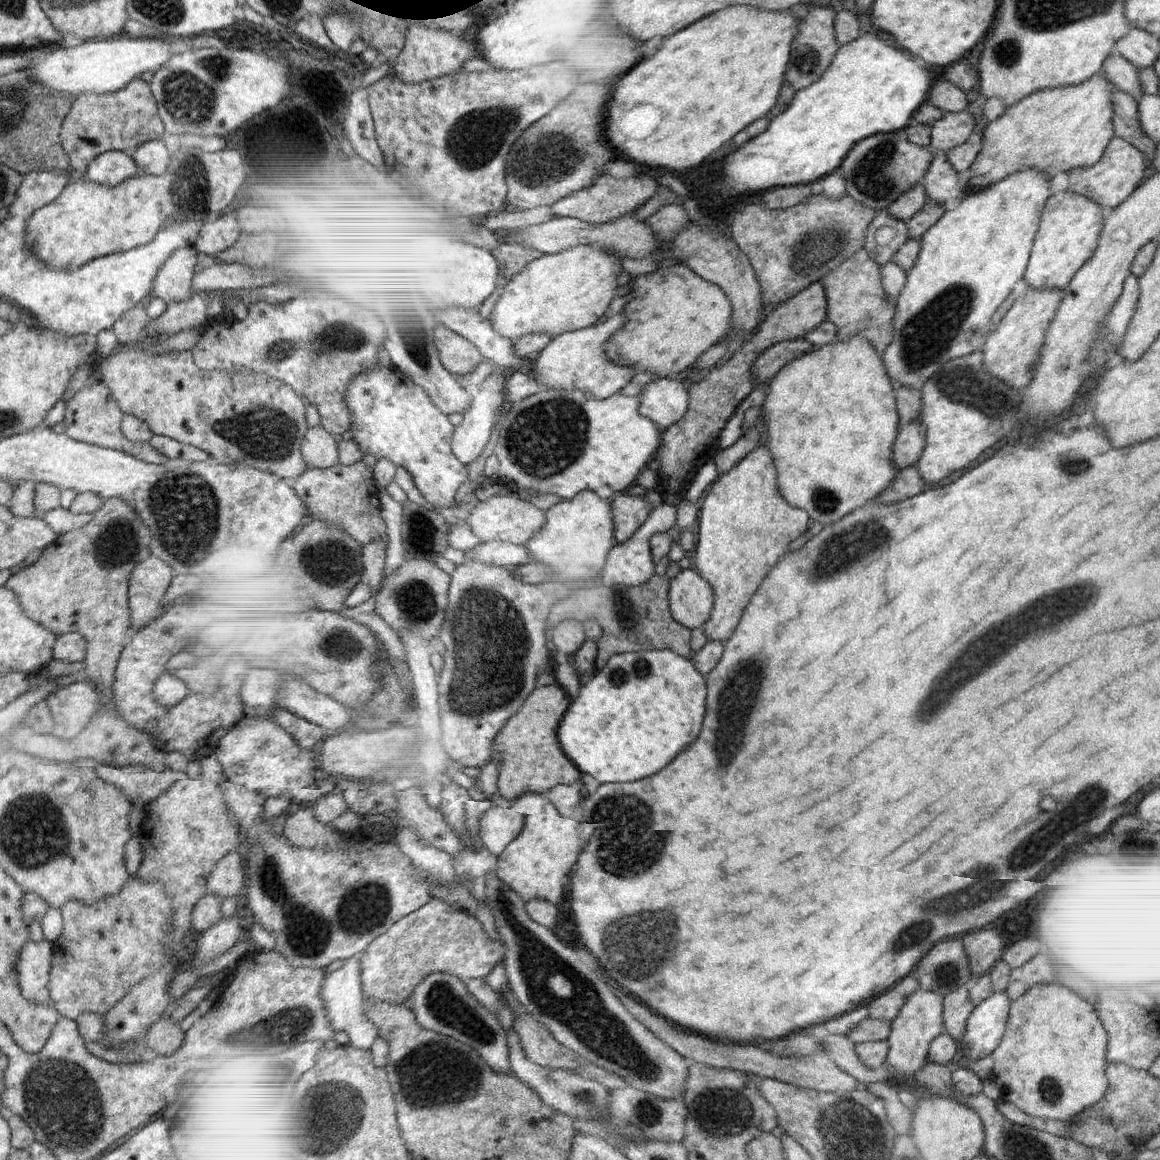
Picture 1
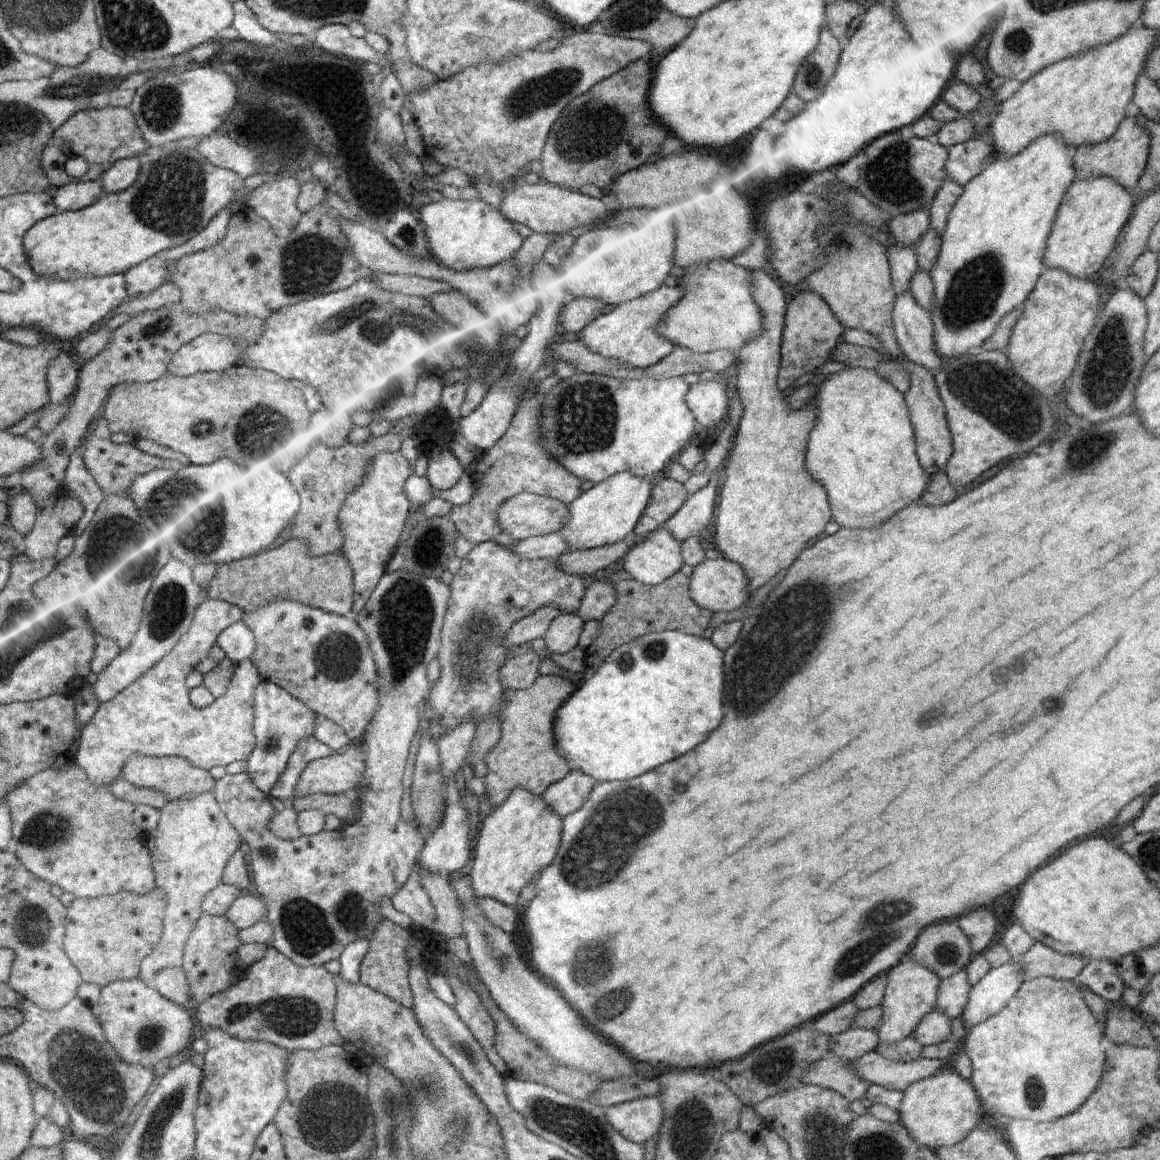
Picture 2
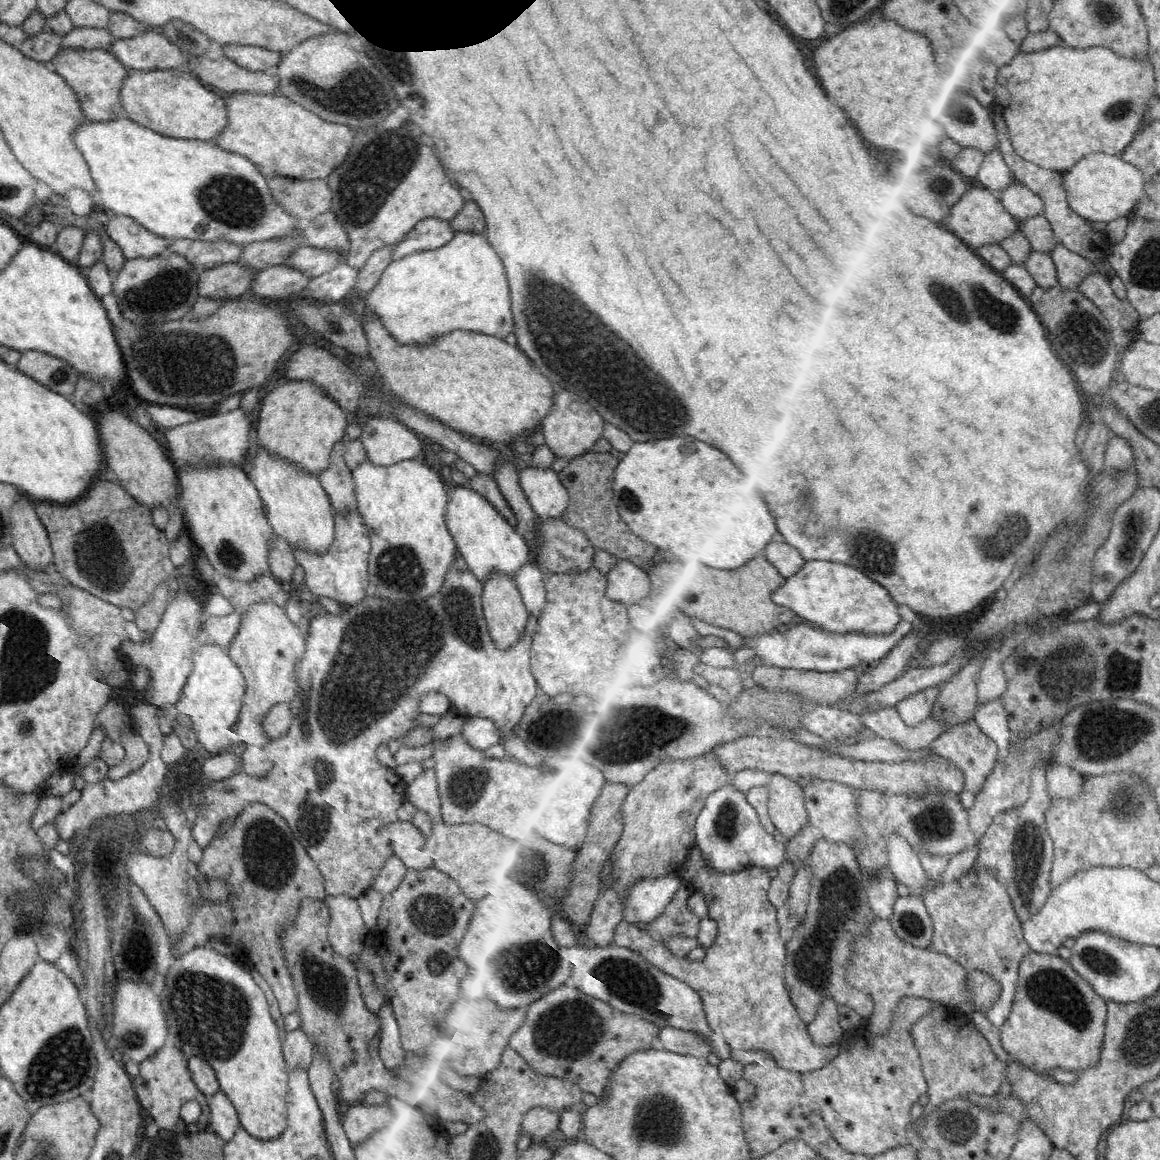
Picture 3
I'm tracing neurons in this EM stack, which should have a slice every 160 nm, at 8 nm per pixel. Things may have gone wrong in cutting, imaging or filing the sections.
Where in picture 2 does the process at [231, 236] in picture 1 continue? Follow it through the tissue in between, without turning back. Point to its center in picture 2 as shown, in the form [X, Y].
[210, 237]

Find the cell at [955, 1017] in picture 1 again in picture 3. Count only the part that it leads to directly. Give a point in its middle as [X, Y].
[995, 174]

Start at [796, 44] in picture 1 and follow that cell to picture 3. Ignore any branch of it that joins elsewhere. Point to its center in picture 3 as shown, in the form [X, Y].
[60, 377]

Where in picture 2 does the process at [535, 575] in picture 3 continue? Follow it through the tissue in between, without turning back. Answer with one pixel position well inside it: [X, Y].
[549, 547]

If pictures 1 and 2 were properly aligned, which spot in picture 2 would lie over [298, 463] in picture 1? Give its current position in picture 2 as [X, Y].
[297, 458]

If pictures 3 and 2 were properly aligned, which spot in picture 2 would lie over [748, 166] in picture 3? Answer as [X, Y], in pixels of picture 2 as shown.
[1001, 763]

